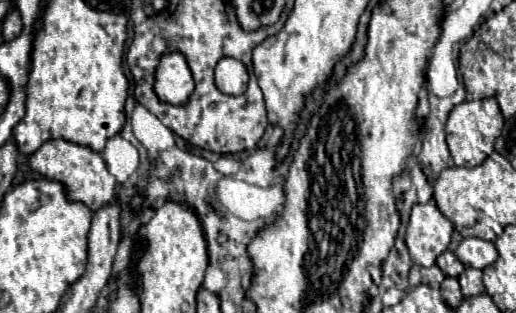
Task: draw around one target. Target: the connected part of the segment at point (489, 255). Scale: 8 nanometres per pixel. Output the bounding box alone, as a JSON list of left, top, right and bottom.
[456,238,498,268]

